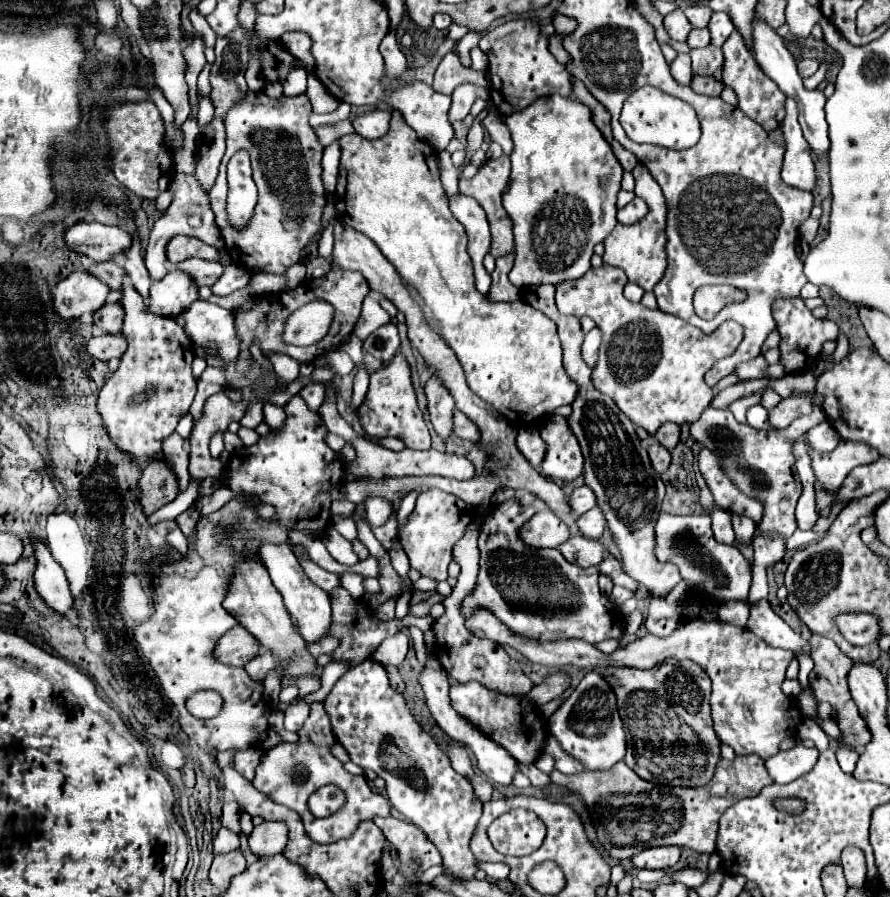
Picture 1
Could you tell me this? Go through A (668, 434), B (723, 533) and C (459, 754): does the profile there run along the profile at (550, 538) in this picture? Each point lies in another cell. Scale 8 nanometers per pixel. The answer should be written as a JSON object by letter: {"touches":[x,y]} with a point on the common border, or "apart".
{"A":"apart","B":"apart","C":"apart"}

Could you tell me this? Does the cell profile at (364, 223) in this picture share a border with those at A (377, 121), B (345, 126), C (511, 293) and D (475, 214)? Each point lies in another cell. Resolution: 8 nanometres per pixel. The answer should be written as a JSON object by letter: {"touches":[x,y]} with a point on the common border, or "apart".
{"A":{"touches":[381,135]},"B":{"touches":[345,135]},"C":{"touches":[500,301]},"D":{"touches":[467,245]}}

